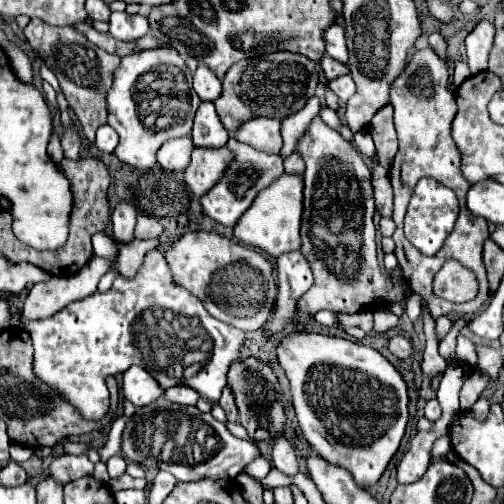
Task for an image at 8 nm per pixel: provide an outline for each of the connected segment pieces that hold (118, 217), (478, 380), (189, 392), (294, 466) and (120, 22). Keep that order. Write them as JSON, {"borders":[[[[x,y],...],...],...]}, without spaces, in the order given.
{"borders":[[[[119,202],[115,206],[115,210],[113,210],[113,240],[115,240],[117,248],[121,248],[123,244],[131,244],[135,240],[135,236],[133,236],[135,218],[137,218],[137,212],[131,204]]],[[[471,372],[471,376],[465,380],[463,388],[461,388],[461,408],[469,408],[475,404],[475,400],[481,396],[481,392],[485,390],[485,384],[489,380],[481,374],[481,372]]],[[[175,386],[165,390],[165,398],[175,402],[175,404],[183,404],[183,406],[193,406],[199,398],[199,394],[193,388],[185,388],[185,386]]],[[[279,436],[275,438],[275,448],[273,448],[273,464],[279,472],[287,474],[287,476],[295,476],[299,472],[299,464],[297,464],[297,456],[293,446],[287,442],[287,438]]],[[[111,12],[109,18],[109,34],[117,40],[129,42],[145,36],[149,32],[149,22],[141,14],[127,14],[127,12]]]]}

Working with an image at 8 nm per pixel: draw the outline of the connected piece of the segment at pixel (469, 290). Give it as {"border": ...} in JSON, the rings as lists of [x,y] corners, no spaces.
{"border":[[[449,260],[447,268],[435,280],[435,292],[454,303],[467,302],[477,294],[477,280],[467,268]]]}

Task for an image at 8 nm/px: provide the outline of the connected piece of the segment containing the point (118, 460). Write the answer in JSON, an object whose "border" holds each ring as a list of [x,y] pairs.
{"border":[[[111,456],[107,462],[107,470],[111,478],[117,478],[119,474],[123,474],[127,468],[127,462],[123,460],[123,456]]]}

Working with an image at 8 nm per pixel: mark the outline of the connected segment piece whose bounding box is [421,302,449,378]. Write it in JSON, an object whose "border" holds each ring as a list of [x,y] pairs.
{"border":[[[423,302],[423,314],[425,314],[425,336],[427,336],[427,346],[425,346],[425,352],[423,352],[423,372],[429,376],[429,378],[435,378],[439,374],[443,374],[447,370],[447,362],[445,358],[439,354],[437,346],[439,346],[439,338],[435,334],[435,322],[427,310],[427,304]]]}

